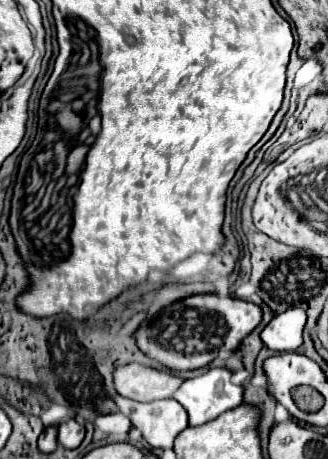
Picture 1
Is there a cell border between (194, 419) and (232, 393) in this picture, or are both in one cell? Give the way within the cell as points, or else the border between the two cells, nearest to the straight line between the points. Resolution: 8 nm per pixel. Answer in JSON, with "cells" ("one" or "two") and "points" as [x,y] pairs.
{"cells":"one","points":[[204,404],[230,402]]}

